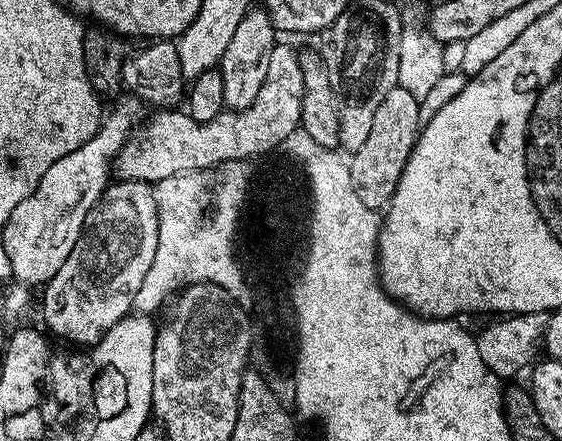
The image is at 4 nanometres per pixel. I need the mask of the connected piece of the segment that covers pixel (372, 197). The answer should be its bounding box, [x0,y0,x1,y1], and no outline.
[349,86,418,211]

